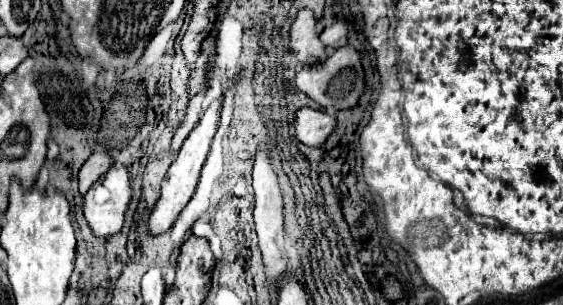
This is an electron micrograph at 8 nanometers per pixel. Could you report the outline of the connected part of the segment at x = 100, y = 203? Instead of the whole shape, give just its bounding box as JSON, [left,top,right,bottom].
[85,163,131,237]

